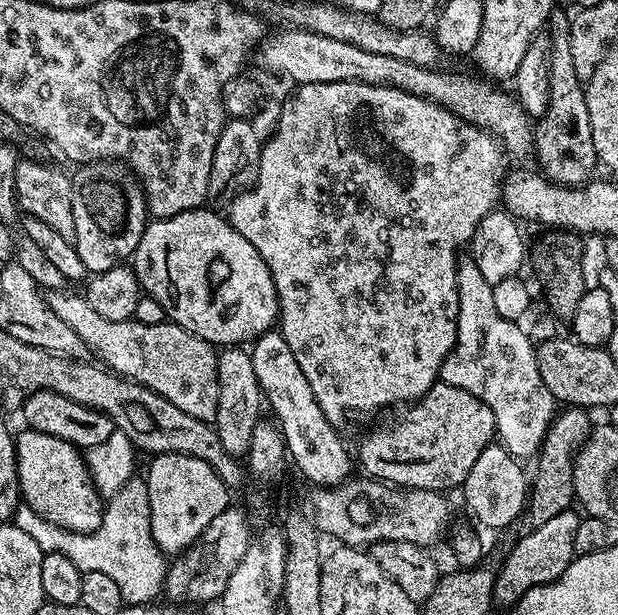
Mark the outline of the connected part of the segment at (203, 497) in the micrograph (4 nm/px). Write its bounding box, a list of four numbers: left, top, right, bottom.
[144,454,230,556]

